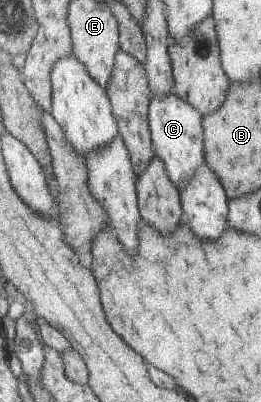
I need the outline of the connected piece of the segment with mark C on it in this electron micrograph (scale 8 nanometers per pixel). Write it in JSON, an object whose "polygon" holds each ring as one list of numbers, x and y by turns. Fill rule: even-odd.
{"polygon":[[172,92,169,96,152,99,149,126,155,155,165,162,173,184,180,192,184,191,207,163,204,116,192,104]]}

